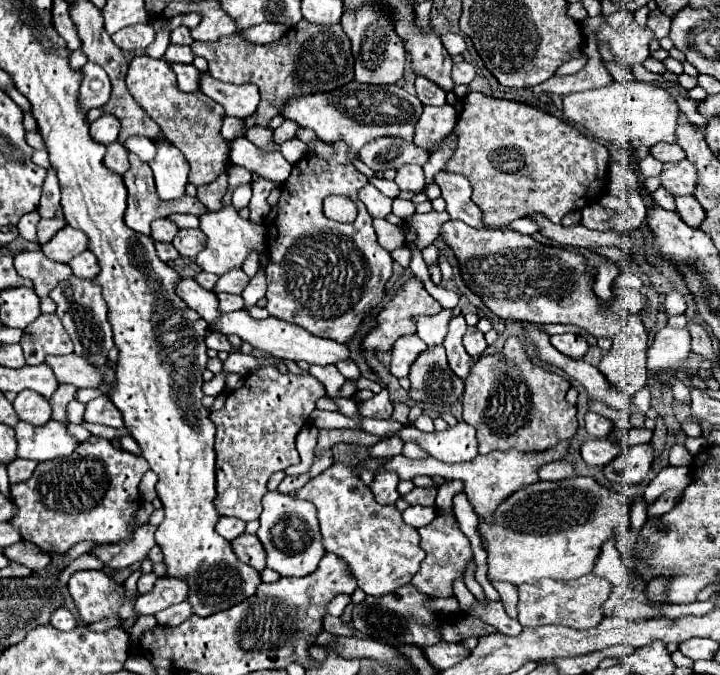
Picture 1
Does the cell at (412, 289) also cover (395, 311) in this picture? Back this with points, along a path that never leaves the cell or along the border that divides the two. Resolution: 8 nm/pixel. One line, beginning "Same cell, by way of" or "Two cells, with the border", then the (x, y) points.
Same cell, by way of (406, 305)

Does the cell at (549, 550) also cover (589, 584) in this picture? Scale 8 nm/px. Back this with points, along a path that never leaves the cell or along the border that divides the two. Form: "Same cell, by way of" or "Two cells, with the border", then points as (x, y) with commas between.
Two cells, with the border (517, 587), (524, 584), (534, 585), (540, 583), (540, 580), (548, 578), (557, 581), (572, 581), (592, 572)

